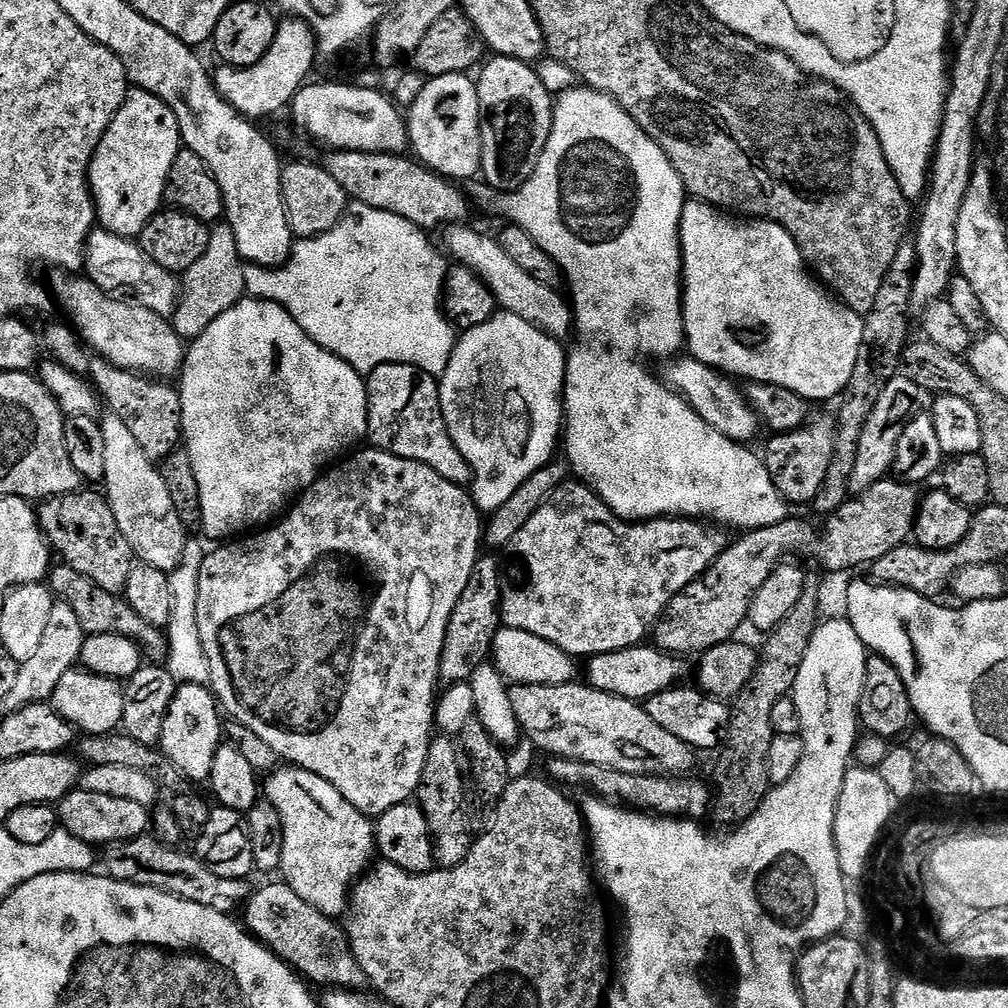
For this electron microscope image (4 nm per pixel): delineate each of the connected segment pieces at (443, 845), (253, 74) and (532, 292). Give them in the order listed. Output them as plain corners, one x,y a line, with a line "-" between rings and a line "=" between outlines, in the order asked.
437,735
426,754
418,803
428,823
428,833
432,839
432,859
435,867
440,870
457,868
472,849
473,837
468,836
468,820
464,817
464,780
466,784
466,772
462,767
462,753
457,741
451,736
=
284,18
279,21
274,42
262,62
252,68
234,68
231,72
224,66
215,69
216,89
224,95
226,103
234,106
234,110
238,110
241,116
260,122
263,116
272,116
283,108
285,111
291,105
292,99
311,77
308,75
311,74
316,60
318,61
318,45
312,27
304,20
=
452,226
443,233
447,255
455,263
466,266
490,286
497,305
503,311
510,314
518,314
518,318
526,318
534,326
538,326
547,336
564,338
567,332
571,333
574,328
574,317
567,299
564,300
556,293
557,289
551,284
538,282
538,278
530,278
526,270
521,270
502,250
499,239
495,235
483,236
468,226

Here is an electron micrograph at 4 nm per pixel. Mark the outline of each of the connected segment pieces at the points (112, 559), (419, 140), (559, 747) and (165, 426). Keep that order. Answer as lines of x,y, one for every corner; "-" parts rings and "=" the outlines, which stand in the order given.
81,490
69,496
53,496
43,501
38,508
40,529
44,531
49,549
63,563
90,578
90,582
102,586
102,590
120,594
130,578
134,557
130,542
126,542
122,530
118,530
118,518
114,518
114,510
110,510
107,499
97,492
=
459,72
431,77
418,94
418,102
407,109
406,119
408,143
424,167
453,182
467,182
481,171
480,99
471,75
=
573,682
570,684
559,684
558,686
530,686
529,684
512,684
508,690
508,705
514,710
514,718
516,719
519,731
524,732
541,748
544,752
549,752
549,757
563,758
565,760
580,760
583,764
593,764
594,766
602,766
610,770
618,770
626,774
646,774
647,776
678,776
683,777
696,764
697,753
689,744
682,742
678,738
674,738
674,734
666,734
666,730
662,730
662,726
658,726
658,722
654,722
654,718
650,718
650,714
646,714
646,710
634,700
626,698
618,698
614,694
606,694
602,690
592,688
587,682
=
93,359
90,364
90,380
107,411
122,418
124,425
134,434
138,446
153,462
164,460
182,444
182,402
179,391
171,383
149,378
139,372
122,370
108,360

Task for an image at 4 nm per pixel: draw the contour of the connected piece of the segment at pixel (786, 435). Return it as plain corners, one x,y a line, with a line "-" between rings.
831,415
820,416
817,420
816,417
809,419
798,430
781,432
771,437
772,441
764,448
763,462
770,470
774,486
789,505
811,505
822,482
826,482
826,470
830,470
830,458
834,458
835,437
836,422

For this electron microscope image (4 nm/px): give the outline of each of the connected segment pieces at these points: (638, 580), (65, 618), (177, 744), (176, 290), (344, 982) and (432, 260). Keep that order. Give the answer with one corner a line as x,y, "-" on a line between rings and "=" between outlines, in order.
565,482
548,499
545,504
537,510
534,518
514,534
509,542
506,555
502,560
502,598
500,599
500,618
507,627
514,630
526,630
526,634
538,634
538,638
546,638
546,642
554,642
566,654
574,658
587,658
598,654
610,654
614,650
623,648
635,648
641,642
649,639
650,633
655,629
656,622
666,610
668,601
672,600
690,582
694,582
712,563
723,554
724,549
730,543
729,533
723,527
712,522
705,522
699,518
657,518
654,520
642,520
629,522
620,519
599,498
595,492
583,482
=
56,600
50,606
50,618
42,633
42,642
38,650
30,658
19,661
18,678
14,678
14,686
10,694
2,701
5,713
11,714
28,704
42,704
51,701
54,690
58,690
58,681
66,673
73,671
80,664
82,646
86,633
82,630
82,622
78,622
74,609
66,606
66,602
=
181,684
177,687
174,702
170,702
170,710
166,710
166,722
162,722
162,738
158,747
170,762
174,762
174,766
178,766
185,781
206,782
210,778
214,754
218,754
222,743
220,716
222,709
211,687
203,684
=
99,226
93,228
84,247
84,268
88,279
94,281
103,292
109,294
136,292
130,296
130,300
140,308
145,308
165,318
170,318
176,313
176,305
180,303
180,289
182,287
177,273
158,266
158,262
154,262
154,258
150,258
150,254
146,254
146,250
142,250
142,246
135,239
107,232
105,228
=
277,882
265,888
257,887
248,897
242,915
243,927
305,981
313,985
325,984
323,987
328,990
364,990
369,987
343,927
333,917
314,910
310,902
302,902
288,884
=
352,202
349,203
344,217
329,232
324,232
321,236
312,236
309,240
297,239
292,246
292,258
286,261
284,267
263,268
257,264
245,263
244,291
249,297
281,304
290,314
290,318
294,318
294,322
298,322
298,326
302,326
302,330
306,330
308,339
318,342
318,346
325,348
328,355
342,358
344,363
349,364
355,372
367,374
383,364
413,364
423,372
428,372
438,378
444,373
450,362
458,339
458,332
442,307
444,281
448,275
449,265
444,264
445,253
439,247
436,249
428,241
428,236
429,233
425,229
414,226
414,222
406,222
406,218
398,218
398,214
386,214
386,210
374,210
374,206

